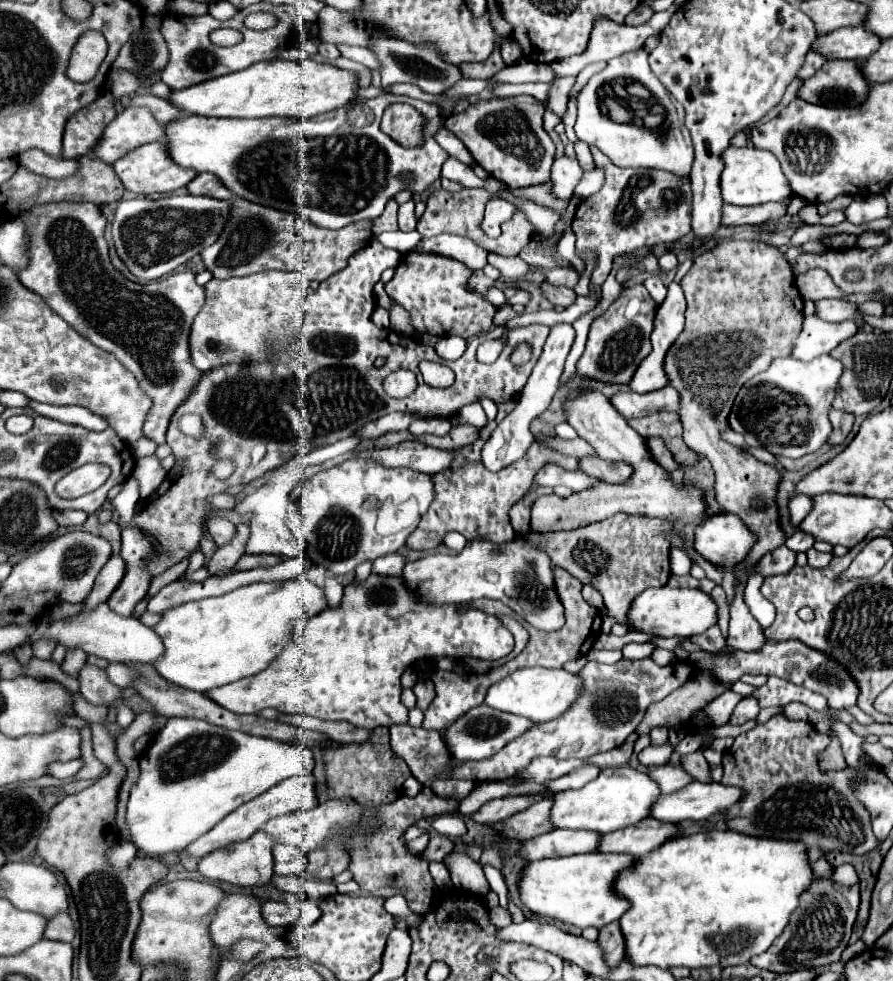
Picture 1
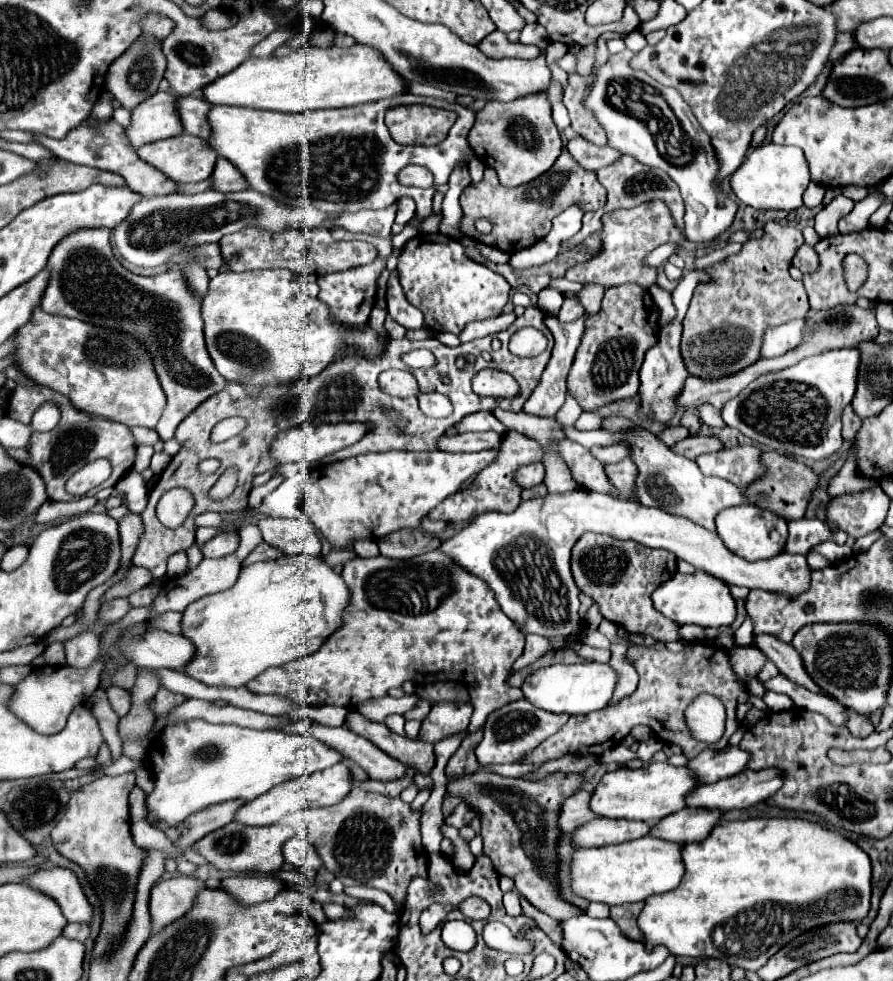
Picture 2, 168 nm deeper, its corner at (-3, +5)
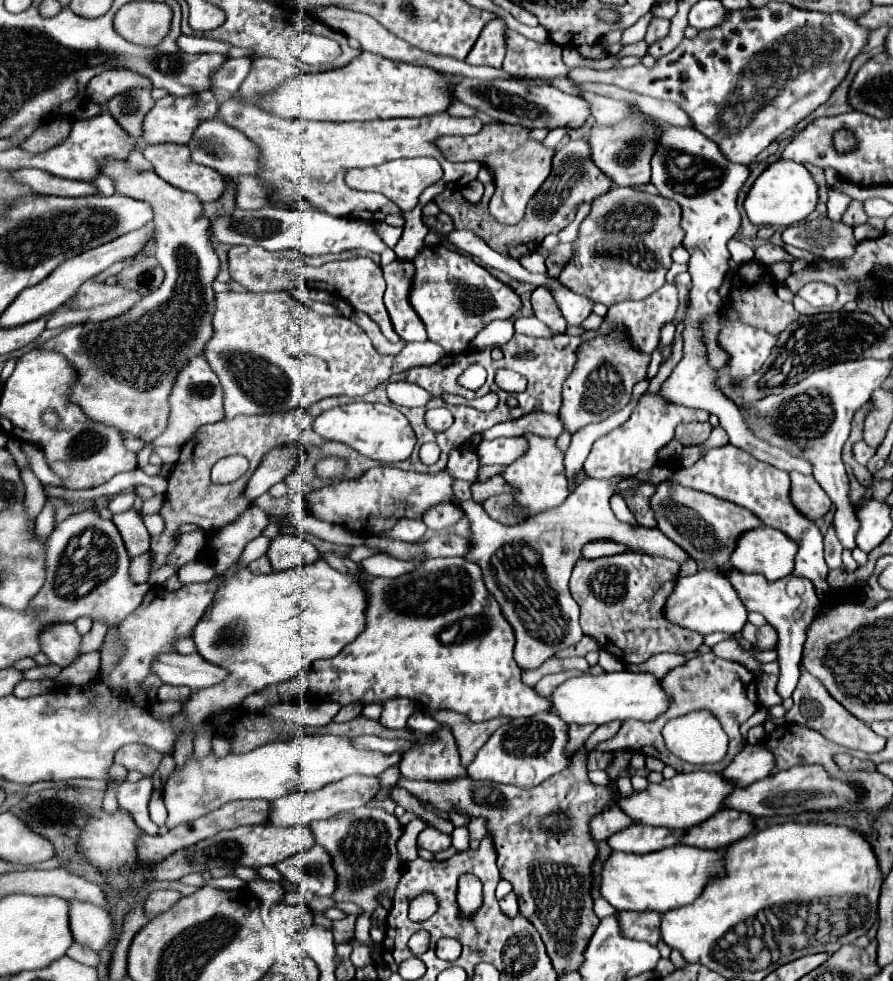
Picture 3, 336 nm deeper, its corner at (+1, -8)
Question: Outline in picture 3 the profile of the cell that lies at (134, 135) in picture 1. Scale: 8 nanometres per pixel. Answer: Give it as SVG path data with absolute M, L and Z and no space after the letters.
M211 90L175 98L175 96L165 96L155 102L155 106L149 110L149 114L143 120L143 142L145 144L187 144L193 136L193 130L197 128L199 122L211 120L217 116L217 100Z

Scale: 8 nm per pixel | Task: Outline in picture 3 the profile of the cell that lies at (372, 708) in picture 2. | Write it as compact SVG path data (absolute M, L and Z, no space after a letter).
M417 710L415 714L411 714L411 718L407 720L407 726L409 726L411 730L421 732L421 734L429 734L431 730L435 732L437 728L441 728L439 722L435 722L429 714L425 714L425 712L421 712L421 710Z

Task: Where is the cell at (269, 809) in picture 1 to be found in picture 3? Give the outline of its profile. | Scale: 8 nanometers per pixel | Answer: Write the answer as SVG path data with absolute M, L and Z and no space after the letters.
M351 776L343 778L339 782L331 782L315 792L293 792L283 798L277 798L271 802L269 822L271 826L297 826L297 824L311 824L313 820L325 820L331 816L337 816L339 812L349 812L359 806L365 806L379 790L379 780L369 776Z

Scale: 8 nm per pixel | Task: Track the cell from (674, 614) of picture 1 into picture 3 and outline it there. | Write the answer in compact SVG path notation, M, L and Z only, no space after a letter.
M715 568L699 570L695 576L689 576L689 578L679 578L673 588L673 594L667 600L663 614L669 622L677 622L677 626L695 630L699 634L711 634L711 632L737 634L747 622L747 608L737 598L727 576L723 576Z

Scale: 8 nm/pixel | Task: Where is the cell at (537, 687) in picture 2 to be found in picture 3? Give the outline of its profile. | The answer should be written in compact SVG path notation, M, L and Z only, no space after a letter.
M609 672L601 676L583 674L559 684L551 694L553 712L567 724L605 724L611 720L655 720L669 706L667 694L661 690L659 680L651 674Z

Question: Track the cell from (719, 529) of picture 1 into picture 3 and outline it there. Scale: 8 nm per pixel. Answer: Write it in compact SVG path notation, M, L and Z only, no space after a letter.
M759 526L759 528L747 530L747 532L741 534L739 542L735 542L735 550L731 552L729 562L739 572L763 574L767 580L779 580L779 578L783 578L783 576L793 572L795 552L797 552L797 546L795 546L795 542L789 536L785 536L783 532L779 532L775 528Z

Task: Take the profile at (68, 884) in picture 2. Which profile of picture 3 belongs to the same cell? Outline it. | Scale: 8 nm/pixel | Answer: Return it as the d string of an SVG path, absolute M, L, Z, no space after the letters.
M77 898L69 900L69 926L71 926L71 934L73 934L75 942L79 942L79 944L83 944L83 946L87 946L87 948L91 948L95 952L105 948L111 942L111 936L115 932L113 920L103 908L95 906L91 902L79 902Z

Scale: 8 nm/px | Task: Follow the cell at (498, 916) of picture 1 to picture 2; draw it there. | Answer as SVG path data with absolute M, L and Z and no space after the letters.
M511 889L511 891L507 891L507 893L503 895L503 905L505 905L505 911L507 911L509 915L519 915L519 913L521 913L521 903L519 903L519 899L521 899L521 895L519 895L517 889Z

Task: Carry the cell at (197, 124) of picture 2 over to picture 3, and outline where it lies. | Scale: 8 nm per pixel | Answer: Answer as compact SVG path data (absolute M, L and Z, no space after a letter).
M219 118L201 122L197 126L191 142L189 142L189 148L191 148L193 162L205 164L205 166L217 170L223 176L235 178L235 176L241 176L241 174L257 174L259 164L257 164L255 144L245 134L241 134L239 130L235 130L231 126L225 126Z

